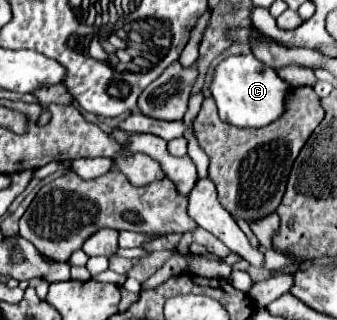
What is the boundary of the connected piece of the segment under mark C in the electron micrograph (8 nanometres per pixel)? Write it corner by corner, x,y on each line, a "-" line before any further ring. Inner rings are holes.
252,54
248,56
230,56
222,60
214,72
210,92
216,100
220,118
232,126
240,128
262,128
270,122
276,122
286,112
286,92
290,84
282,80
276,70
264,66

